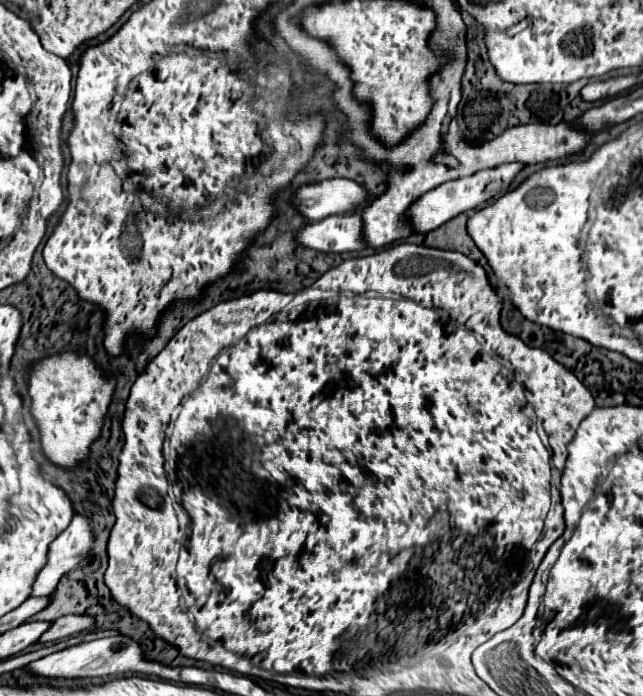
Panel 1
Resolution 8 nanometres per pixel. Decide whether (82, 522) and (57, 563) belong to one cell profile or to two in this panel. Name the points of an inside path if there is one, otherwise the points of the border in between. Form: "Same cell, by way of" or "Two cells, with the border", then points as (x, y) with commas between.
Same cell, by way of (68, 543)

